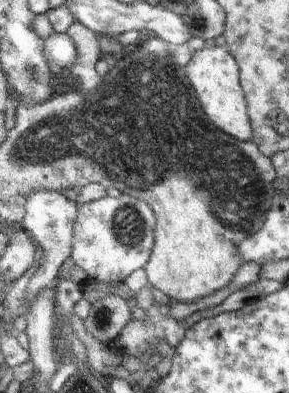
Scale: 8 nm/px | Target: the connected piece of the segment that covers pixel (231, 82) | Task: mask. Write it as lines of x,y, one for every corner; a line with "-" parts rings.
215,45
210,48
201,48
191,56
187,62
185,74
189,80
189,86
193,86
193,92
203,108
203,112
221,132
231,134
239,142
252,141
253,130
249,124
247,104
245,96
239,84
239,67
229,51

